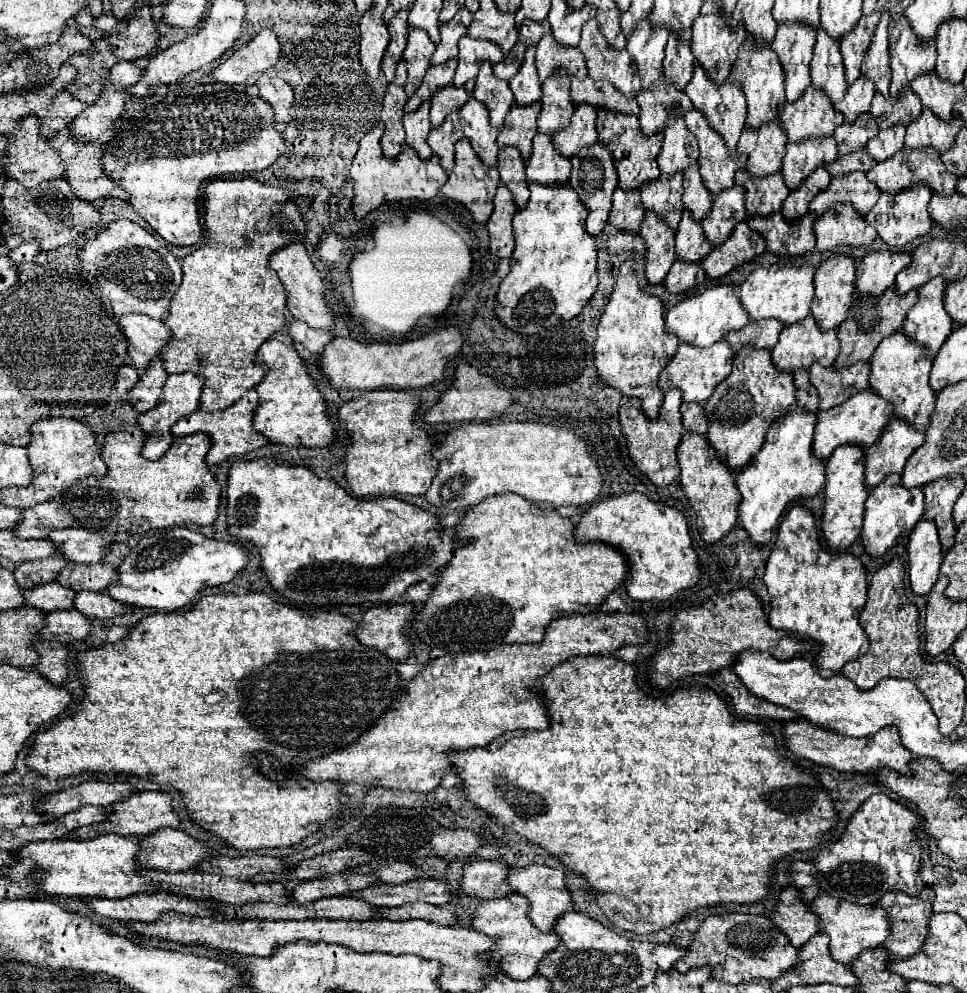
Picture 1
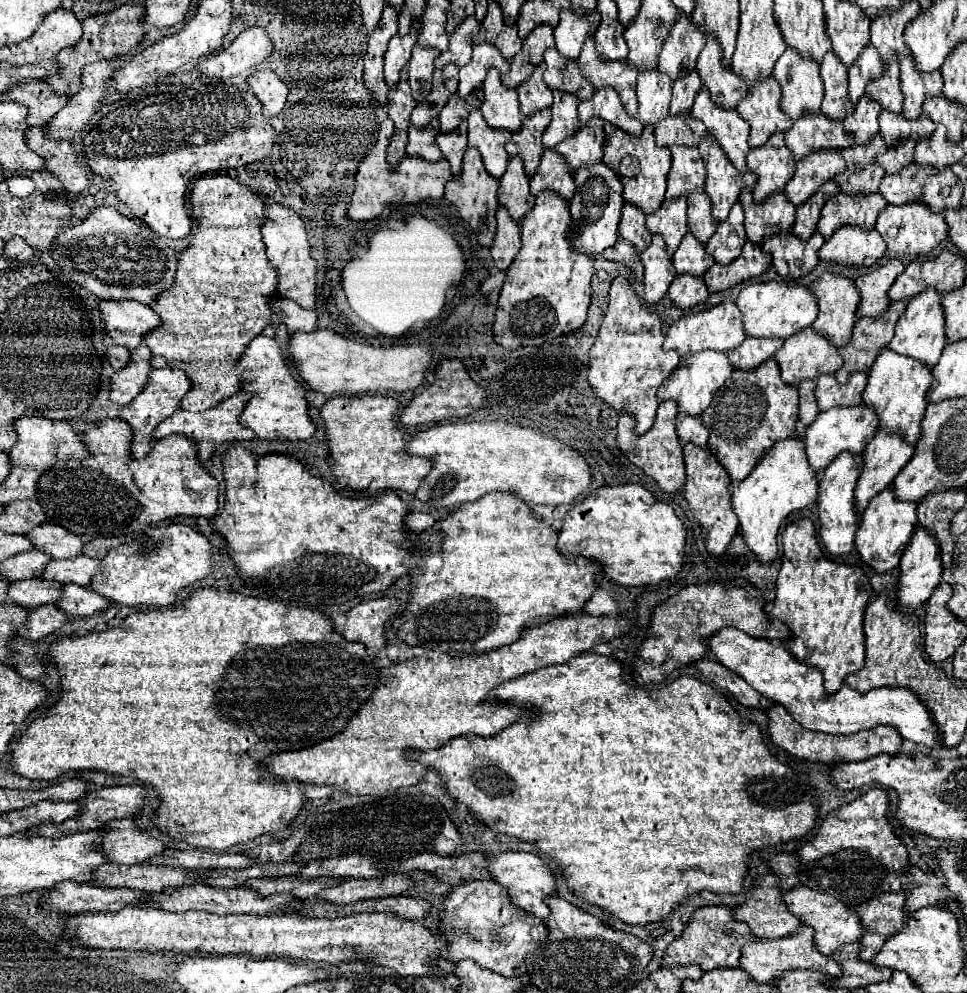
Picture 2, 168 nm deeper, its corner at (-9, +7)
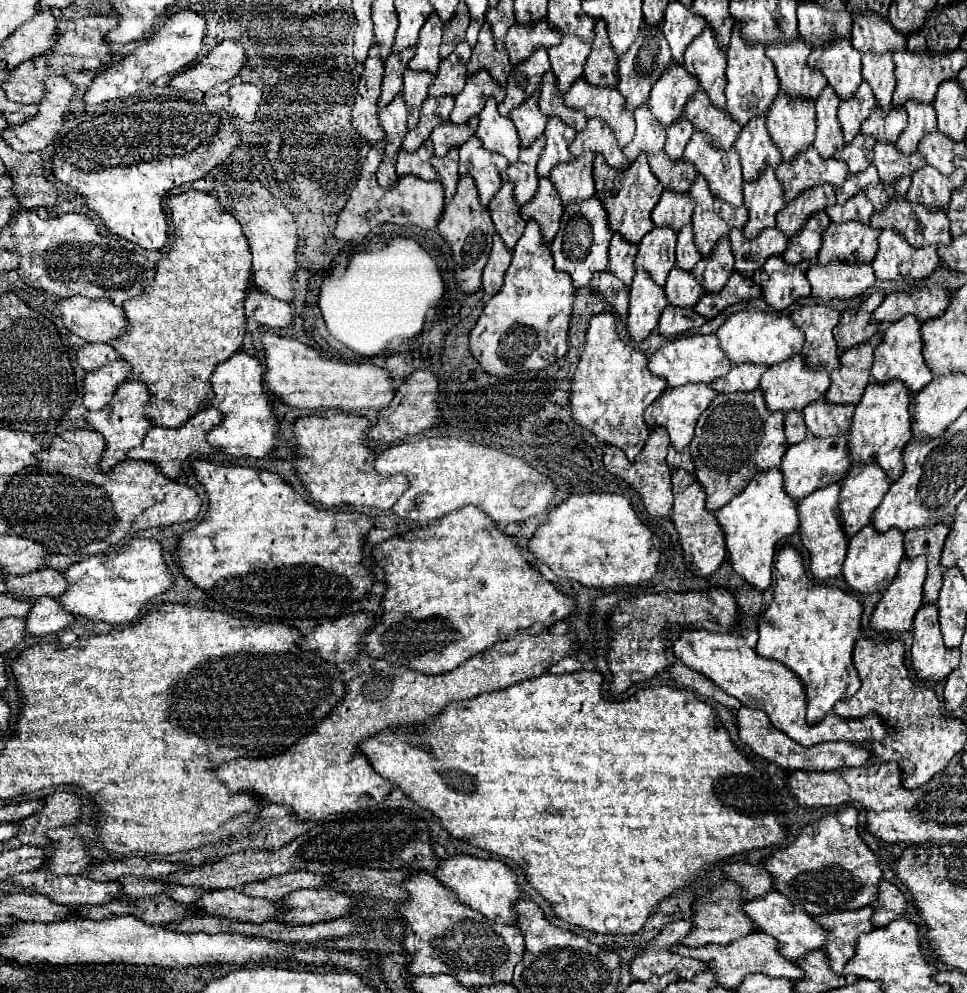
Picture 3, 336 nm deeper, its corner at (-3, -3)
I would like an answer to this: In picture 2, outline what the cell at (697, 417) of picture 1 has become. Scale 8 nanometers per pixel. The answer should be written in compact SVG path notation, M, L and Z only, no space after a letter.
M677 414L677 436L681 438L681 442L695 442L705 448L707 438L709 438L709 430L703 424L701 416Z

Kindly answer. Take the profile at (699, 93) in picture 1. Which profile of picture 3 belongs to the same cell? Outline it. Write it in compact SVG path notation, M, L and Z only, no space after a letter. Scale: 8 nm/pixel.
M693 132L691 142L685 148L683 160L693 164L697 174L703 176L709 184L709 190L731 204L733 208L743 204L743 178L737 152L719 150L709 144L707 134Z

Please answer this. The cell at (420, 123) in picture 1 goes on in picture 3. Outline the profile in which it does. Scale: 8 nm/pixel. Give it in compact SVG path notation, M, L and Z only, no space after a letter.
M429 140L417 152L401 150L397 158L397 176L413 174L421 180L437 180L437 172L433 172L433 166L429 164L431 156L433 156L433 146Z

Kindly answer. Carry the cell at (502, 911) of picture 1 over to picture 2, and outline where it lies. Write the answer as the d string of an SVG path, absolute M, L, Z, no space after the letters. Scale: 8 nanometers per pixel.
M471 880L455 886L443 906L443 934L449 942L449 950L443 952L445 960L459 962L471 958L481 968L489 968L501 976L523 976L527 972L527 954L547 940L545 922L515 908L507 890L493 880Z

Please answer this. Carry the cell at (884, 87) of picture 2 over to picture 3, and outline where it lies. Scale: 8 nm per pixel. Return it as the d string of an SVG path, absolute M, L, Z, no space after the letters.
M877 106L875 112L871 114L871 118L863 122L861 134L873 136L877 142L891 142L891 144L895 144L897 138L901 136L901 132L905 130L905 126L907 126L907 112L903 108L891 106L889 112L885 114Z

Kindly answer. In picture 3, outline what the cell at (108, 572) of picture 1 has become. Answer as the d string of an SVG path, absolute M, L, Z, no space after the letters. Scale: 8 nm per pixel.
M43 568L43 570L35 570L33 574L7 576L5 586L7 586L7 592L13 596L59 598L65 592L67 582L61 572L57 572L53 568Z

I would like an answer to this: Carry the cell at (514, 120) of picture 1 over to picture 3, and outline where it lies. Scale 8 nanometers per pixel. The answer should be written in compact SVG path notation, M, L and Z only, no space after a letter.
M545 136L537 138L537 142L533 142L529 148L521 148L519 154L519 162L511 164L505 172L501 172L501 180L503 182L511 182L515 200L519 206L523 206L525 202L529 202L535 192L537 192L537 158L541 156L541 150L545 146Z

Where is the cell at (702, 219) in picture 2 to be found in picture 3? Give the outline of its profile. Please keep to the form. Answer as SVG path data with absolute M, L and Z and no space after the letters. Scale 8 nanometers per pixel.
M691 224L683 226L677 234L677 266L685 272L691 272L693 266L701 260L701 254L697 254L697 248L693 244L693 230Z

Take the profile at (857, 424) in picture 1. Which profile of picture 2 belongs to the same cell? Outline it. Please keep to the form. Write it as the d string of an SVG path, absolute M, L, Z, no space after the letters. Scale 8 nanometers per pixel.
M859 404L855 408L833 408L827 412L819 412L817 420L811 426L807 426L807 430L803 434L809 464L815 470L823 470L843 450L849 450L853 454L861 454L863 448L867 446L867 442L871 440L871 436L875 436L877 428L879 428L879 416L867 404Z

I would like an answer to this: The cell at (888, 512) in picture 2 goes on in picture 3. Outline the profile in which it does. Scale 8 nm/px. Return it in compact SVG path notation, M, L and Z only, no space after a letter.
M869 524L849 540L847 558L843 564L843 578L853 592L859 592L859 594L883 592L893 582L903 556L905 556L903 534L899 530L889 530L885 534L879 534Z

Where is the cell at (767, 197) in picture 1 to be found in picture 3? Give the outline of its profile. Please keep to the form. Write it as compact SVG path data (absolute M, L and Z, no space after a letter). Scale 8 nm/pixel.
M777 228L763 230L757 238L743 238L741 230L731 230L729 234L731 250L735 256L735 272L751 278L773 254L781 256L787 246L787 236Z

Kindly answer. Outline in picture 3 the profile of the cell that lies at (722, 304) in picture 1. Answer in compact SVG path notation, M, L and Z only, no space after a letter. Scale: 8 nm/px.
M707 334L707 336L685 336L677 338L671 342L665 342L651 358L649 358L649 372L653 376L659 376L667 382L667 386L677 388L683 384L711 384L717 378L723 378L731 370L729 360L725 358L723 350L719 348L717 336Z

